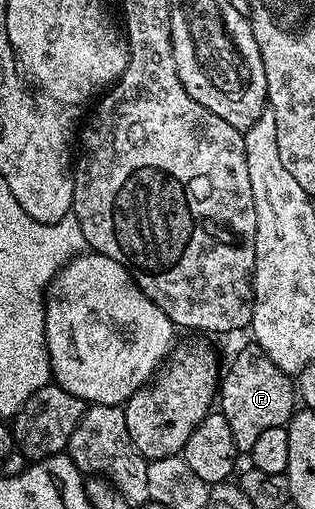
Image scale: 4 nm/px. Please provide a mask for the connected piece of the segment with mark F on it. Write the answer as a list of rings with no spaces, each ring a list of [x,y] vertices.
[[[248,344],[232,360],[231,367],[228,370],[226,367],[225,373],[222,375],[221,385],[217,391],[217,406],[225,416],[225,420],[229,420],[229,429],[233,431],[236,451],[249,452],[253,448],[257,436],[261,436],[261,432],[265,432],[268,428],[286,426],[290,422],[291,415],[297,409],[297,390],[289,375],[281,368],[277,368],[277,364],[273,364],[273,360],[269,360],[269,356],[263,349],[257,345]]]

